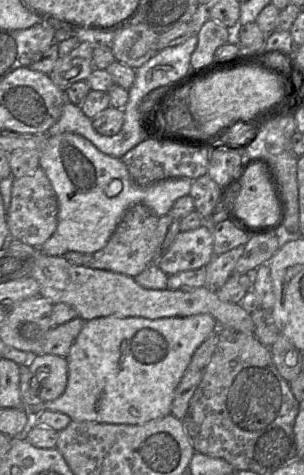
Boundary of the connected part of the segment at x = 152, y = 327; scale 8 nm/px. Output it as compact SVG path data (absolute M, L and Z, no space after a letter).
M209 314L167 317L150 320L143 317L107 316L86 321L66 356L68 383L64 393L53 401L28 408L30 416L42 411L61 412L76 422L143 425L171 414L175 389L191 362L196 349L219 324Z

